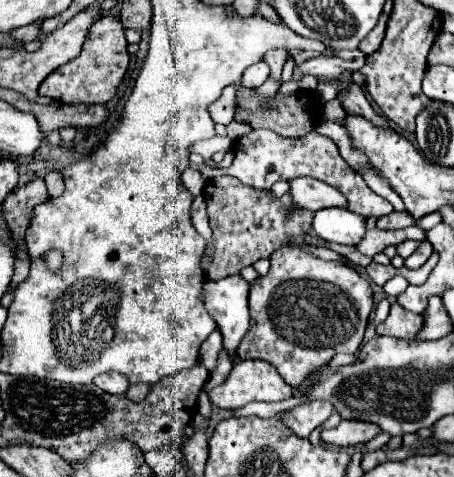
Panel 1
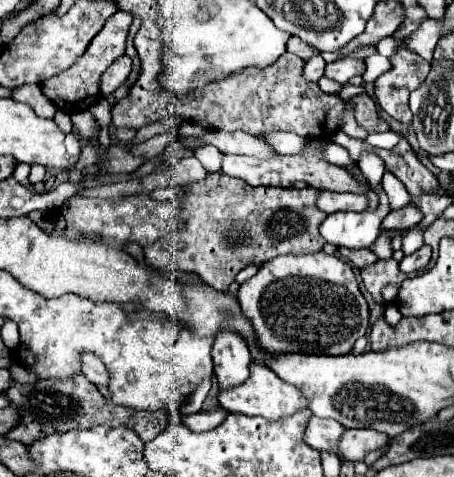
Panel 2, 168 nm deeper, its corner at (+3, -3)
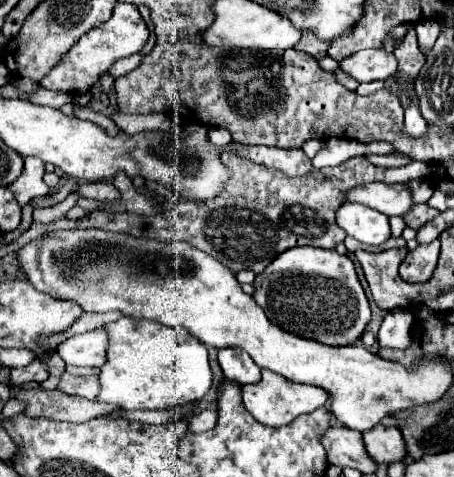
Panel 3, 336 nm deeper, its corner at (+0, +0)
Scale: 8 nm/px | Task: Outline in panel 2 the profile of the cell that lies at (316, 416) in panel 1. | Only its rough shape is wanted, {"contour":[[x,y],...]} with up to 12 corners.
{"contour":[[313,415],[303,441],[317,451],[335,451],[345,427]]}

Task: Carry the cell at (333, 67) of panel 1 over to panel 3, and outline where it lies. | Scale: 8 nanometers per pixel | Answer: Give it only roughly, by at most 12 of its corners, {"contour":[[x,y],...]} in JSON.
{"contour":[[384,48],[360,50],[340,62],[358,82],[388,80],[398,72]]}

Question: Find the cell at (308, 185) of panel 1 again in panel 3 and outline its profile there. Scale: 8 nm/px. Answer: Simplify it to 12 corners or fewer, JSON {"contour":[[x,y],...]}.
{"contour":[[362,184],[346,194],[386,216],[412,206],[406,184]]}

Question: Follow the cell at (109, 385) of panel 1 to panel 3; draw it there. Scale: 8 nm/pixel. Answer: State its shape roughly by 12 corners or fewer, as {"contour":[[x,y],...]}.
{"contour":[[94,330],[68,338],[58,354],[72,366],[102,366],[108,334]]}

